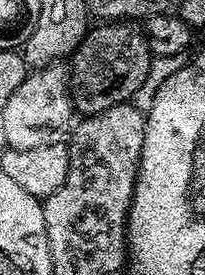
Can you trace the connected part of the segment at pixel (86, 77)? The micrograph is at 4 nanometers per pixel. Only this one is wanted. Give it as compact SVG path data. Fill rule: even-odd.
M100 23L89 28L84 41L76 48L70 58L70 96L75 112L80 115L101 113L115 105L133 100L135 92L150 80L152 50L150 42L143 32L135 29L132 23Z

